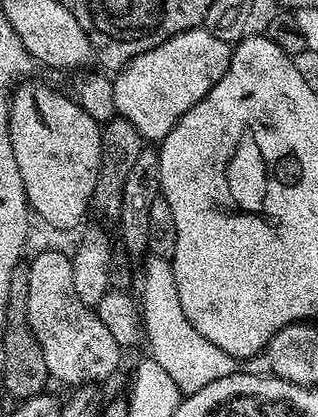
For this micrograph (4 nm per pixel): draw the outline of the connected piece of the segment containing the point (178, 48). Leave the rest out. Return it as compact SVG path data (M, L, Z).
M204 28L184 30L175 36L171 36L163 44L135 56L126 66L116 71L112 79L114 88L114 108L122 119L128 119L149 144L160 143L167 132L177 123L184 114L207 92L211 92L213 85L221 79L223 72L227 72L229 61L233 55L233 46L211 36Z

